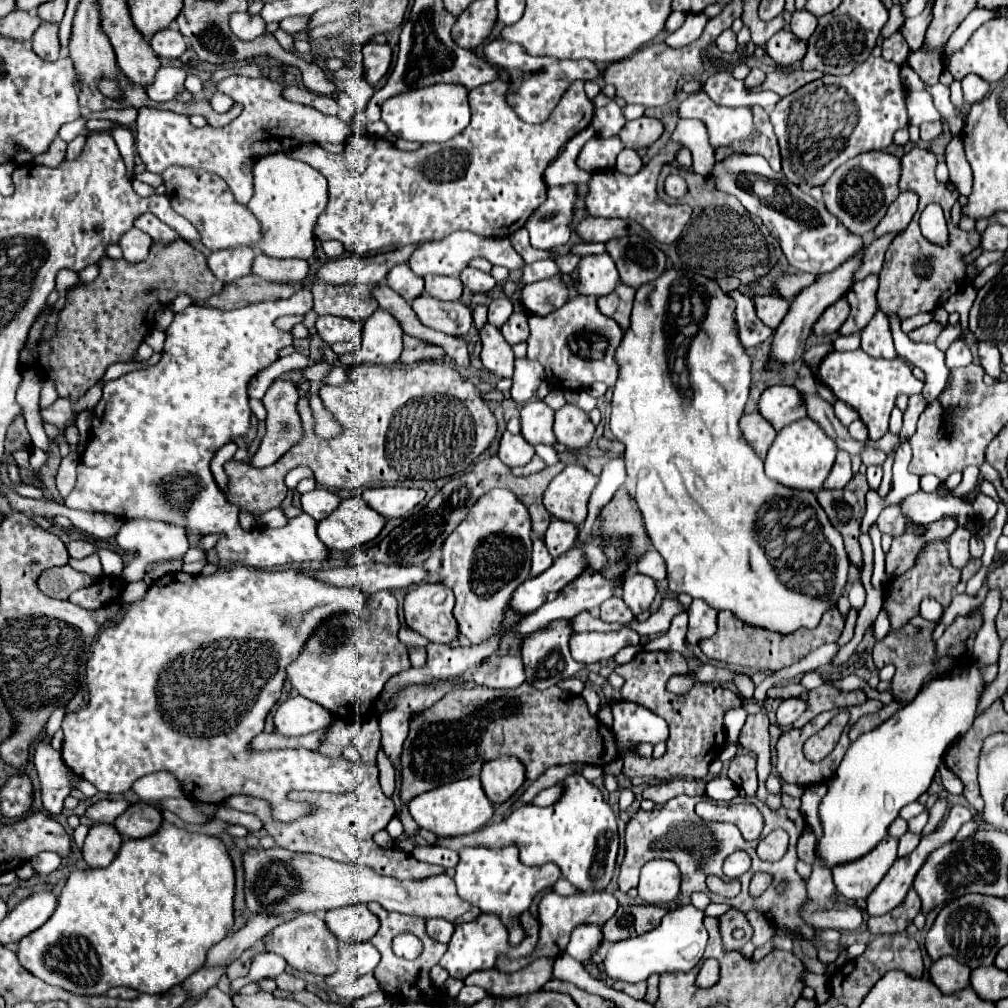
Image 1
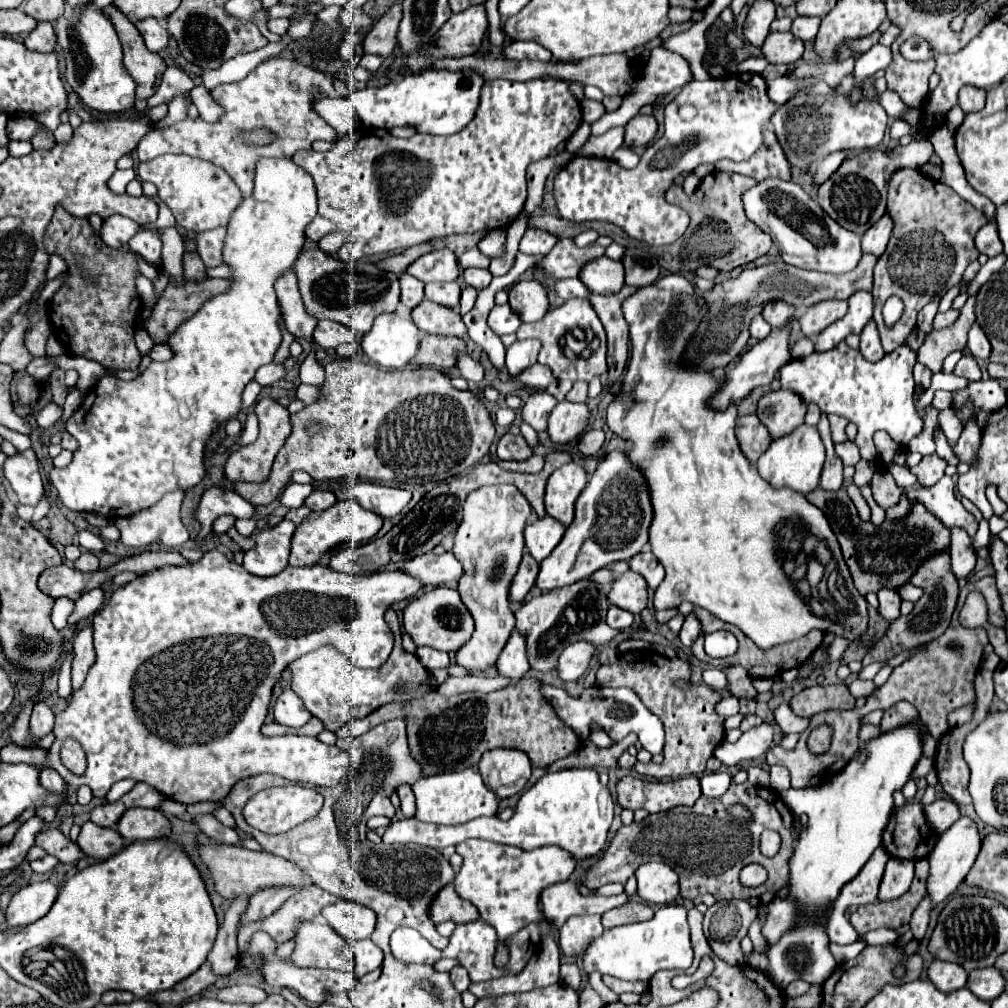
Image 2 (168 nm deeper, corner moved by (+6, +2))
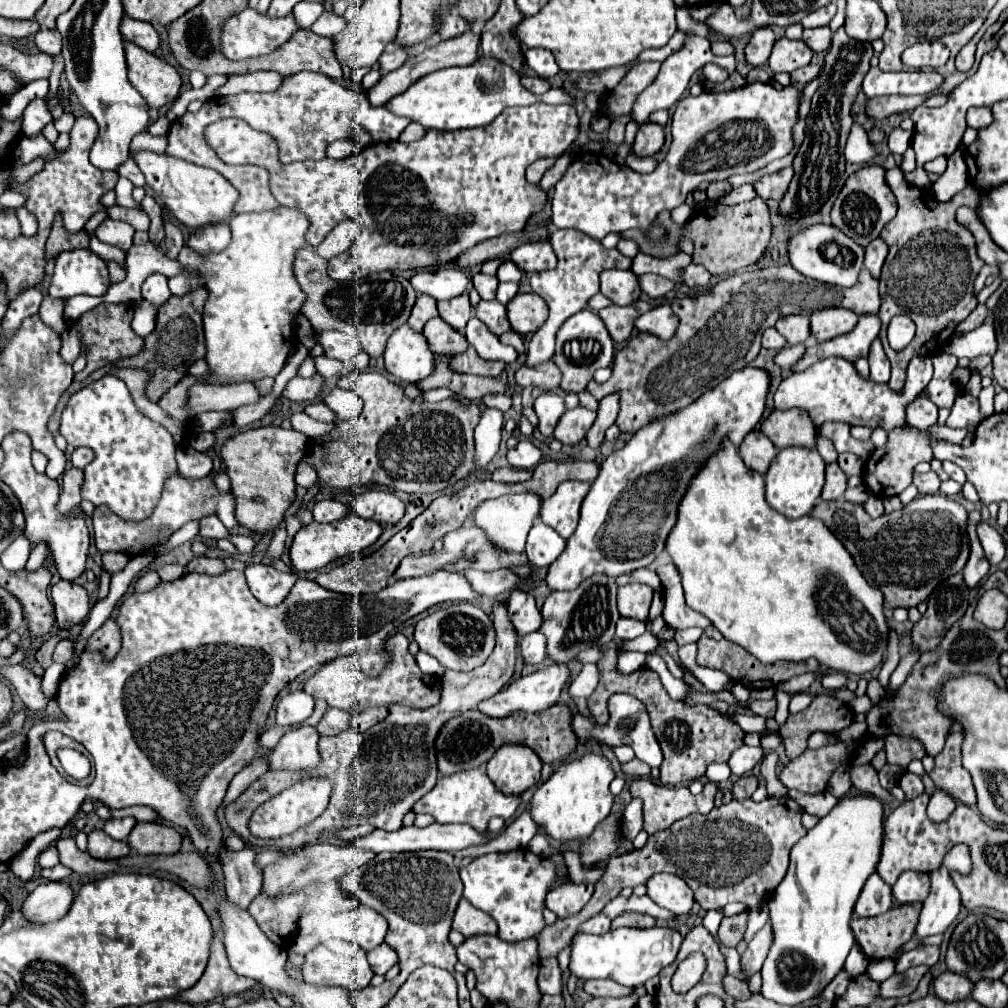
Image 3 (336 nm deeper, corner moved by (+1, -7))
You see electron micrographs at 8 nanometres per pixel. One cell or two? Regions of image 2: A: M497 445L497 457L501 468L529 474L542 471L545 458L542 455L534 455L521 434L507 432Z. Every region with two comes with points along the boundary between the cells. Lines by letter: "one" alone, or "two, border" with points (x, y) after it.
A: two, border (532, 454), (524, 460), (499, 460)

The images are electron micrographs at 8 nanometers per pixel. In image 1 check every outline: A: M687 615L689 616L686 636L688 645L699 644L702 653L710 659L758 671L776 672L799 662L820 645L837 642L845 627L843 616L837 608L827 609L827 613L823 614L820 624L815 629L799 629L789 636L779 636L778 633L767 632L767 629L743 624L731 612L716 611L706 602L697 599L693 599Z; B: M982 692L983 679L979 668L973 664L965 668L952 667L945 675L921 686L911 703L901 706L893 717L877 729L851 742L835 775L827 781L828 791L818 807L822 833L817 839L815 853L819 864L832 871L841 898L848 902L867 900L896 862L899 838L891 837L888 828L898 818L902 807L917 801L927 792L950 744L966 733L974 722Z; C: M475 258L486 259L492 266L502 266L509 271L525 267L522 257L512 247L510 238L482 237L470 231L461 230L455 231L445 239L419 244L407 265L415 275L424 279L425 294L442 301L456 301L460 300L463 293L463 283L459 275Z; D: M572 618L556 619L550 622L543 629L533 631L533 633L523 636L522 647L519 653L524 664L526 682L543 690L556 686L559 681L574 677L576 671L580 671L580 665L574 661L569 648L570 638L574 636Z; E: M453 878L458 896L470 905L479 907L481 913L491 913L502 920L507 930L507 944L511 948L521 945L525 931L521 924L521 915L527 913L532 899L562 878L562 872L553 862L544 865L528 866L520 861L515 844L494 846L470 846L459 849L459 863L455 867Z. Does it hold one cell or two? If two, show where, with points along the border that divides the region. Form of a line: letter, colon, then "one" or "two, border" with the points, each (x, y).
A: two, border (719, 611), (716, 616), (715, 631), (699, 644)
B: two, border (888, 833), (870, 852), (858, 860), (842, 864), (832, 871)
C: two, border (422, 277), (424, 275), (458, 277)
D: one
E: one

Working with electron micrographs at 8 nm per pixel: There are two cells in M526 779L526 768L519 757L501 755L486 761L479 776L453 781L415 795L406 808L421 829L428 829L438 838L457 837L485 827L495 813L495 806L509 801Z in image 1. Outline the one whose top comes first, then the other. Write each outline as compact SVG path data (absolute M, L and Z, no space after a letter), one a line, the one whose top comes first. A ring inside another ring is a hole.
M501 755L483 764L479 778L488 800L496 806L509 801L522 787L526 768L519 757Z
M479 776L453 781L421 795L415 795L411 797L406 808L421 829L428 829L438 838L472 833L485 827L495 813L495 806L488 800Z

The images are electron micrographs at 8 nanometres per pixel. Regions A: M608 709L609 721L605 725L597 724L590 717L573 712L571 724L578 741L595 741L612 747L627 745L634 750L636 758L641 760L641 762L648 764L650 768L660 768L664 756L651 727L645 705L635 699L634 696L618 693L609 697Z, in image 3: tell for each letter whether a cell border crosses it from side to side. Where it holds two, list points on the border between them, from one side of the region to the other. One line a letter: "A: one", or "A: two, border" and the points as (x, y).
A: one

